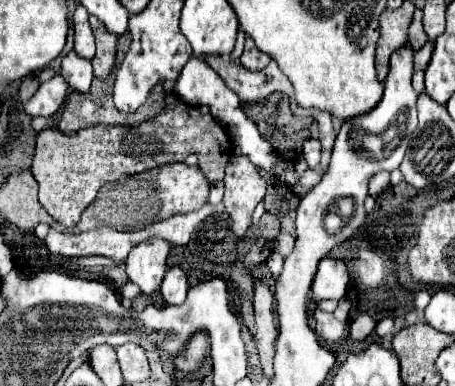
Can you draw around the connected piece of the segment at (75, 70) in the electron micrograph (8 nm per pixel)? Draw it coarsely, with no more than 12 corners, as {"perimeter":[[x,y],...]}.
{"perimeter":[[68,52],[60,74],[72,90],[88,92],[92,64]]}

